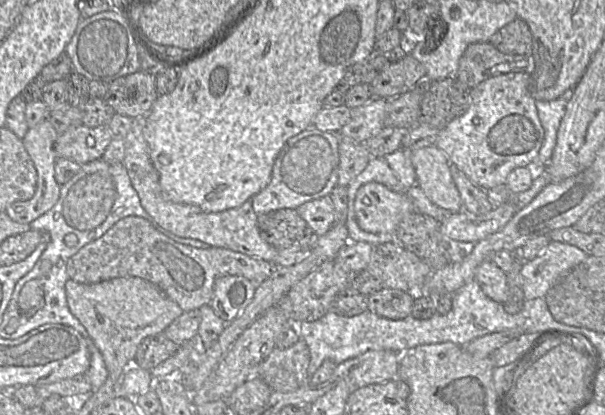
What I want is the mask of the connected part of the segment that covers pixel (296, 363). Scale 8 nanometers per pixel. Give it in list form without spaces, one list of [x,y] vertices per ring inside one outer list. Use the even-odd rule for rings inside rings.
[[[304,339],[286,349],[275,348],[259,367],[259,377],[275,392],[293,392],[309,384],[309,348]]]

